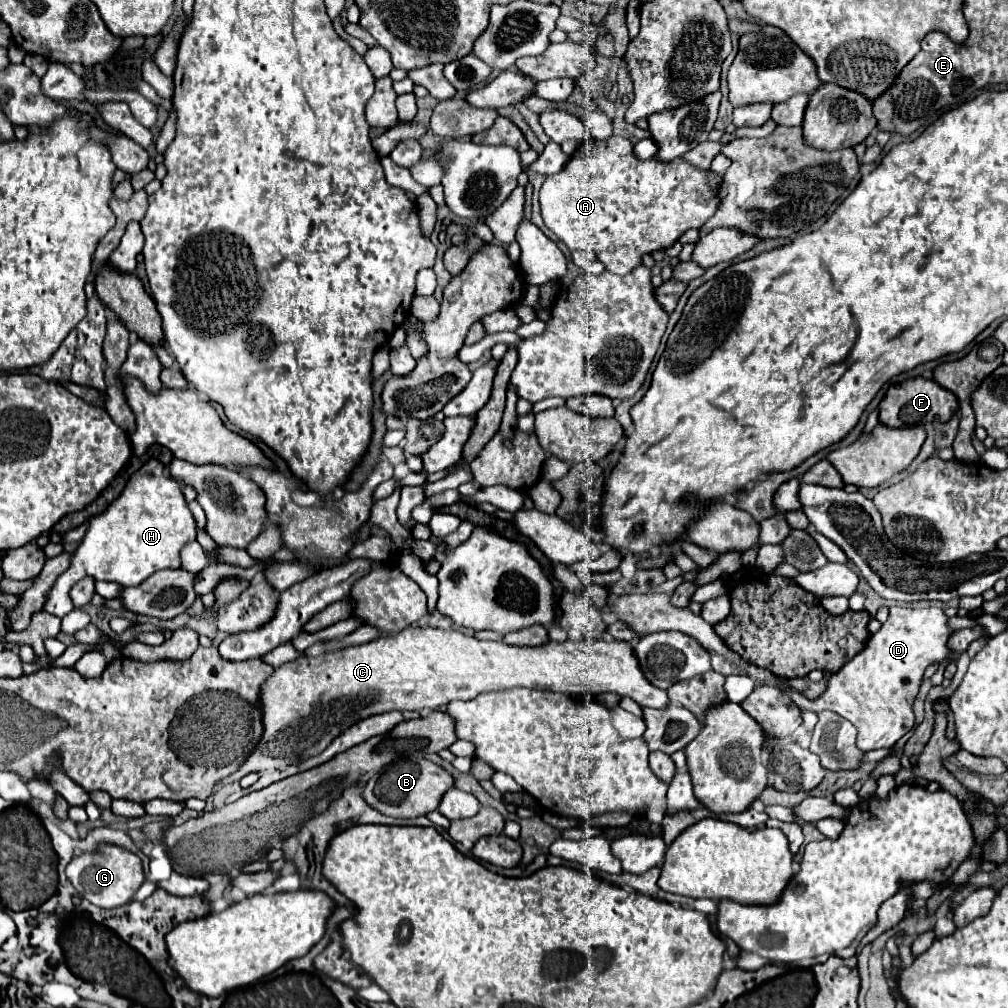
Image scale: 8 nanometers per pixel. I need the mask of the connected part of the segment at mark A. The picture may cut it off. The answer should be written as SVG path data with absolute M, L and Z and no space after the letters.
M609 137L609 141L603 141L603 143L593 141L593 139L587 139L579 147L579 151L569 159L569 163L565 165L565 169L561 173L549 175L545 179L545 183L541 187L541 193L539 193L539 197L541 197L541 215L543 215L543 221L545 221L545 227L551 229L571 251L575 251L575 249L593 251L597 255L597 259L605 265L607 271L617 273L617 275L625 275L625 273L629 273L631 269L635 269L641 263L641 255L671 247L687 229L691 229L691 227L699 229L709 217L713 217L713 213L717 209L717 203L719 203L719 199L717 199L717 187L719 187L719 183L721 183L721 175L719 173L713 173L711 175L711 173L707 173L703 169L697 169L697 167L689 165L685 159L675 159L671 163L659 163L655 159L641 161L641 159L637 159L633 155L633 145L627 139L623 139L623 137Z

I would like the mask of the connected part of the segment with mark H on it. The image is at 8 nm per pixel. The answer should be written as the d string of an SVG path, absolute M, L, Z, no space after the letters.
M157 459L145 463L131 475L123 493L97 517L89 519L89 529L73 553L71 567L57 577L47 591L43 611L63 617L67 613L71 587L91 575L97 581L117 581L125 587L139 585L159 569L181 567L181 549L195 541L197 525L179 489L165 465Z

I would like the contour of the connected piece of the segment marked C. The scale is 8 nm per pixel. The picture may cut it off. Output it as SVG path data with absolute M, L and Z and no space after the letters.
M411 627L403 629L395 635L385 635L365 645L355 645L337 651L325 651L319 657L301 655L295 661L283 663L275 673L265 681L261 703L263 703L263 741L257 745L253 755L245 761L239 773L233 773L229 781L239 781L243 775L251 771L267 771L277 765L299 763L301 759L317 757L331 745L335 737L339 737L345 729L355 725L355 721L363 721L363 717L387 713L387 711L419 711L423 707L429 709L445 709L445 705L453 699L471 699L483 691L511 689L511 687L529 687L529 689L545 689L559 693L617 693L621 697L631 697L643 707L663 709L669 703L665 689L655 689L649 685L647 677L639 669L639 659L633 653L633 645L629 641L617 639L581 639L581 641L549 641L541 647L517 647L507 645L503 641L479 641L475 637L463 635L461 631L443 631L433 627Z

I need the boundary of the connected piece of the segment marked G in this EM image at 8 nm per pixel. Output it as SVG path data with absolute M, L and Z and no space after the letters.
M99 845L91 853L73 857L71 863L67 865L65 873L83 899L87 899L93 905L103 907L103 909L115 909L115 907L129 903L135 897L141 883L145 881L145 871L143 871L141 859L135 853L131 853L129 849L117 847L117 845Z

